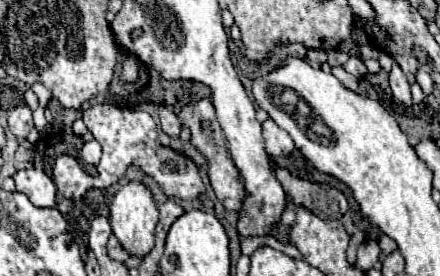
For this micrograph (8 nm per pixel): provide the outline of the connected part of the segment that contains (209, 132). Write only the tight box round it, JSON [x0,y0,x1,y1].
[178,98,248,214]

